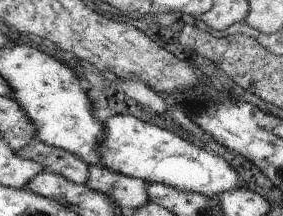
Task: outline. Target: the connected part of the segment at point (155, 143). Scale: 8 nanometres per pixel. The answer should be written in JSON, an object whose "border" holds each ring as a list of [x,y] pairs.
{"border":[[[113,115],[103,122],[103,128],[105,138],[101,142],[99,156],[103,167],[113,172],[212,198],[247,186],[223,157],[209,153],[206,148],[195,146],[155,124],[143,122],[132,115]]]}

